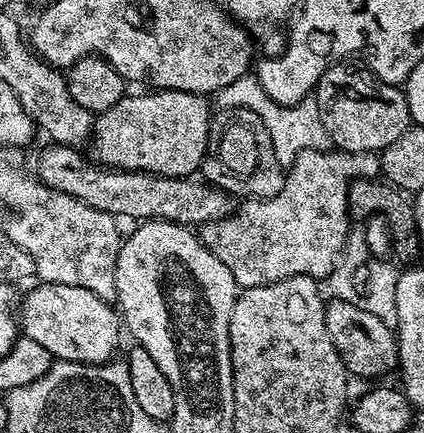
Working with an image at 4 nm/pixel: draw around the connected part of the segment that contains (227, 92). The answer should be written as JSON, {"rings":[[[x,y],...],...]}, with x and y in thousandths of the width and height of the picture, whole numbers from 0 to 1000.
{"rings":[[[583,173],[538,192],[538,201],[519,201],[509,217],[514,252],[592,252],[623,275],[623,293],[632,293],[632,312],[642,312],[642,339],[651,349],[651,367],[670,386],[679,386],[698,367],[698,358],[719,344],[781,342],[774,303],[764,303],[764,284],[755,284],[755,256],[748,231],[726,222],[696,242],[653,242],[608,189],[606,176]]]}

